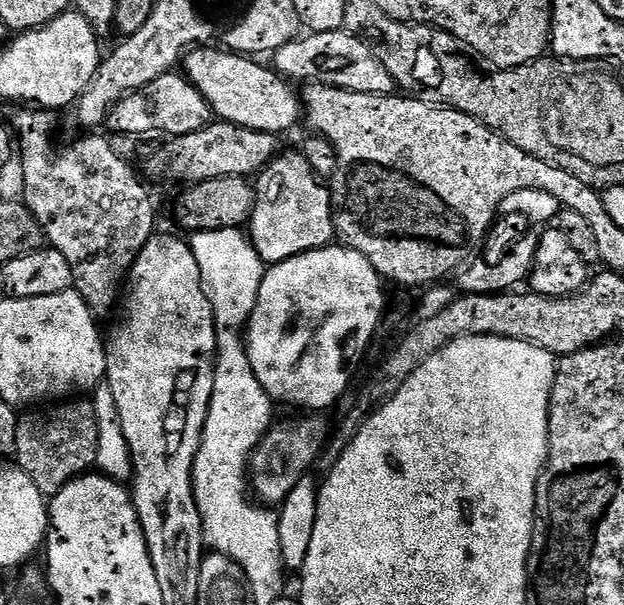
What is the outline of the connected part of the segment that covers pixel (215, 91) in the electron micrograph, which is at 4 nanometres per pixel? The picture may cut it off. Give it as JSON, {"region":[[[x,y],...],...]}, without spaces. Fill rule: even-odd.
{"region":[[[198,46],[184,57],[183,72],[199,90],[199,94],[203,94],[203,98],[207,98],[210,108],[213,109],[214,117],[251,130],[284,134],[296,126],[297,120],[299,124],[303,116],[303,108],[299,103],[298,93],[296,91],[293,93],[289,89],[292,87],[272,67],[264,68],[261,64],[264,63],[247,56],[238,56],[237,53],[221,46]]]}

